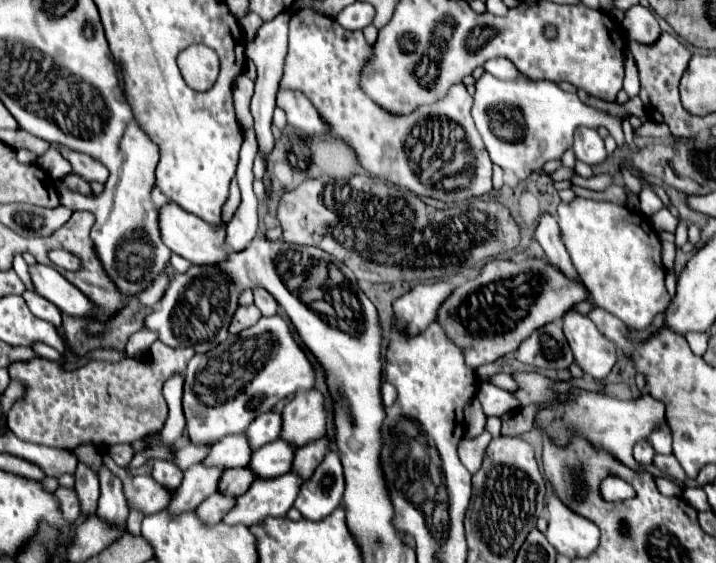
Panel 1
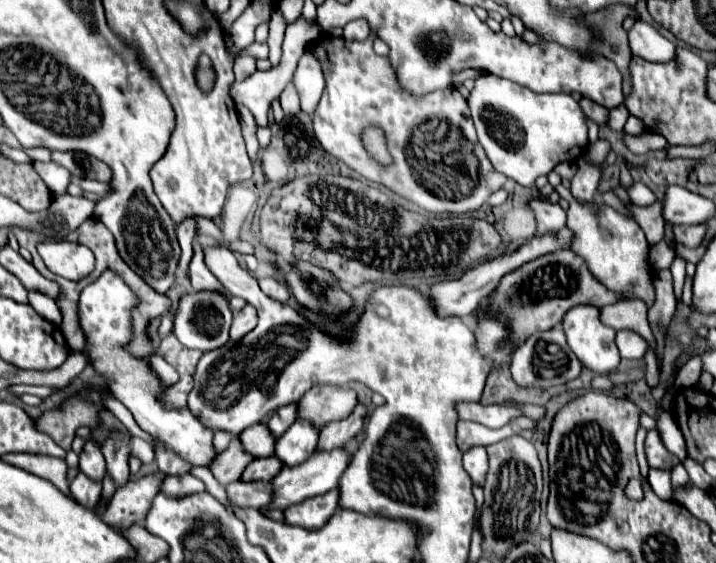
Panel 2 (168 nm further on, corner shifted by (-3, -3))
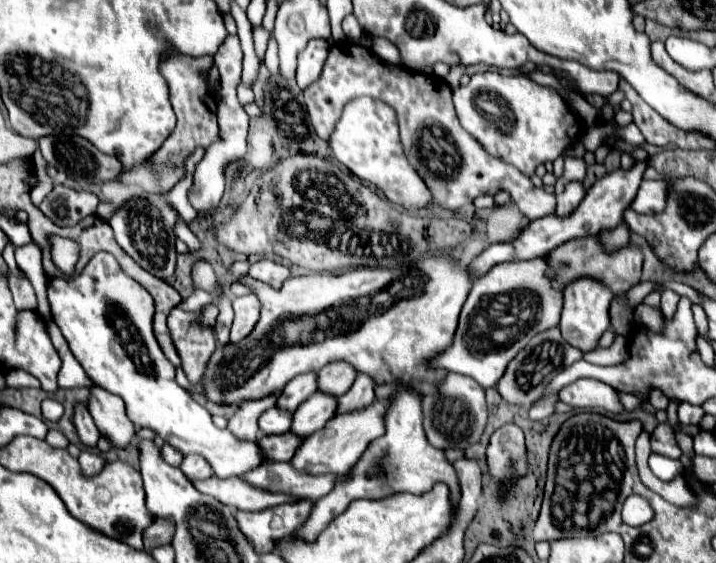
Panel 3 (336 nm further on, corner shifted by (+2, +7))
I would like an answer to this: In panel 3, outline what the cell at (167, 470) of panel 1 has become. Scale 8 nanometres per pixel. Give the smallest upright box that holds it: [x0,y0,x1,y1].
[48,253,264,477]

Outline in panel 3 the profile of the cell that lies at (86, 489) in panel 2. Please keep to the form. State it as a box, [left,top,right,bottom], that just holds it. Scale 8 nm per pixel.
[80,449,104,477]

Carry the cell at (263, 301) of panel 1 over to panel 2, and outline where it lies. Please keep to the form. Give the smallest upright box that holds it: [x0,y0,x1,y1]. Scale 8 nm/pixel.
[259,277,289,303]

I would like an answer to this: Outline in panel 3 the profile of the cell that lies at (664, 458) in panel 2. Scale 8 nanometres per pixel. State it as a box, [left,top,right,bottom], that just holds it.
[650,423,682,459]

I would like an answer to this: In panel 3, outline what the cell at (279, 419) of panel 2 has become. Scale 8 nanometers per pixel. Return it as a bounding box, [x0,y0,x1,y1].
[276,373,316,413]

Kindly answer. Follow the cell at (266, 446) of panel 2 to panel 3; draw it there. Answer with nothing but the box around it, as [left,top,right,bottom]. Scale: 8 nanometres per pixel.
[258,407,290,435]

